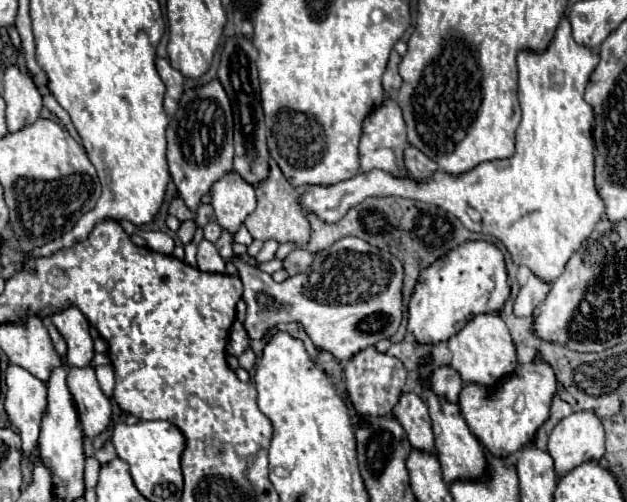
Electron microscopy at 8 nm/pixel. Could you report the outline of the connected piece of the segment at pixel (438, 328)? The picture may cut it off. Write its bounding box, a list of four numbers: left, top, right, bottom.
[409,241,509,343]

